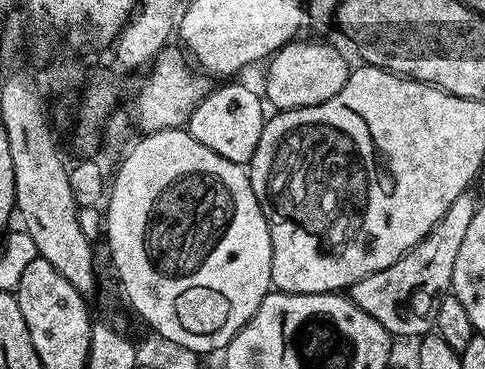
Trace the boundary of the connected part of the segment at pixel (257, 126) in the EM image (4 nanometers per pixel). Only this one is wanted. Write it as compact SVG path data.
M227 83L218 84L203 99L203 103L195 107L187 122L187 131L199 139L203 147L211 147L215 155L223 155L223 159L236 165L248 166L249 160L255 155L255 147L259 147L259 135L263 135L267 120L266 106L258 90L256 93L245 85L223 84Z

